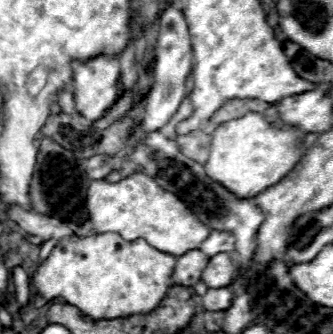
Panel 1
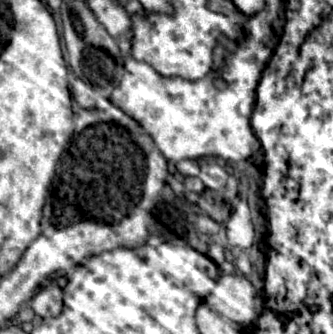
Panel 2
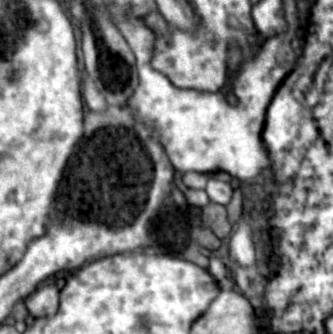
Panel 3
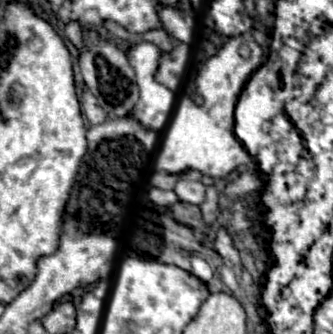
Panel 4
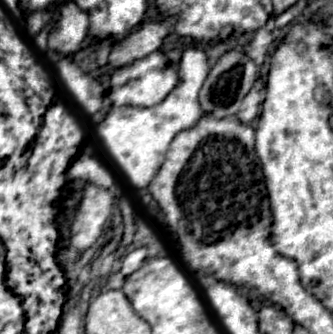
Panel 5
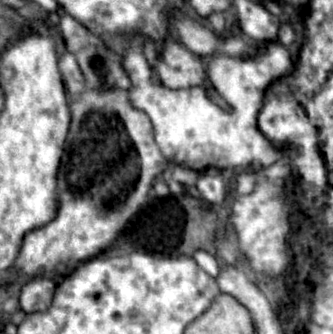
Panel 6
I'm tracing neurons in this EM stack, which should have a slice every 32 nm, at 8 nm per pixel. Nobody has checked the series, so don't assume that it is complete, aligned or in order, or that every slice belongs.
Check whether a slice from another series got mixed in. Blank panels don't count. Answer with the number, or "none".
1

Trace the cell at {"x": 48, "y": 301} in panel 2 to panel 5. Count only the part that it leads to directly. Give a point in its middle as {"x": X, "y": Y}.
{"x": 273, "y": 325}

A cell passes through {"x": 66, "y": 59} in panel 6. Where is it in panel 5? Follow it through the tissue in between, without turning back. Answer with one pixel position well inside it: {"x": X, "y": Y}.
{"x": 249, "y": 108}

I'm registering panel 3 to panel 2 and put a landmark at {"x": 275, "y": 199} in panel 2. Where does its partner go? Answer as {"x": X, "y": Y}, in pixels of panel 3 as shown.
{"x": 278, "y": 220}

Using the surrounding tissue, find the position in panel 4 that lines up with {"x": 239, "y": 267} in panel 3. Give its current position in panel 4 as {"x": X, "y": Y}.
{"x": 224, "y": 268}

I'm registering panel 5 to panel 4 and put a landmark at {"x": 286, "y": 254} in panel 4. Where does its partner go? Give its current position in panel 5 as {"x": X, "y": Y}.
{"x": 48, "y": 248}

